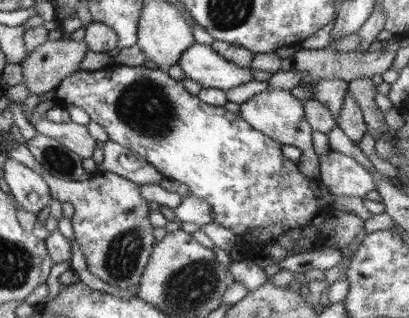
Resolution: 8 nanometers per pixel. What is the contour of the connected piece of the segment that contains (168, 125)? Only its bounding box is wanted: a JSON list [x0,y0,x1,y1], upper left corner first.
[54,64,330,261]

